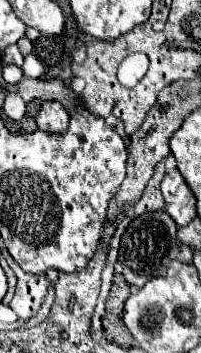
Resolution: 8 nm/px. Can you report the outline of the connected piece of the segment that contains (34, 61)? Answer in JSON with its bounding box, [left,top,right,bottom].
[24,54,44,78]

